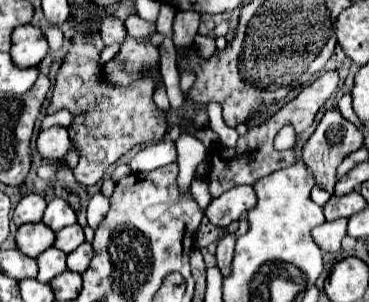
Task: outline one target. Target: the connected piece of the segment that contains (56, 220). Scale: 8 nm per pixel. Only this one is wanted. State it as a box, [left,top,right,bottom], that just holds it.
[42,199,76,233]

